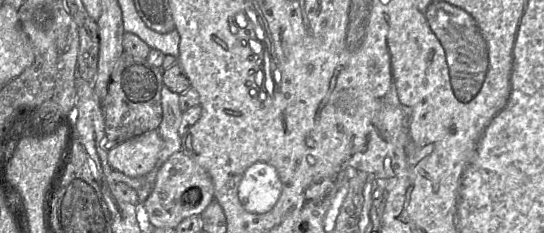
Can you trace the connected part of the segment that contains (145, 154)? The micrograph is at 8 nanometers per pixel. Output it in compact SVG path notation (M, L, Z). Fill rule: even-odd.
M157 130L145 132L108 149L108 162L113 170L137 178L151 172L163 148Z

